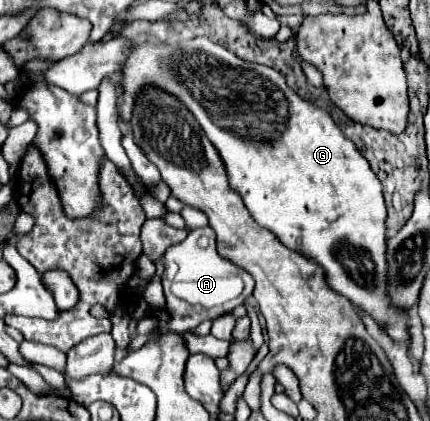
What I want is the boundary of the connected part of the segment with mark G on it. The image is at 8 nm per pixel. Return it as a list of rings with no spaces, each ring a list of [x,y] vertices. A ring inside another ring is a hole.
[[[143,36],[131,50],[127,60],[121,64],[121,88],[123,104],[119,106],[119,118],[127,124],[127,134],[123,134],[121,144],[127,152],[134,172],[145,184],[161,180],[157,167],[148,160],[132,135],[131,114],[135,106],[135,96],[145,90],[145,86],[155,86],[171,96],[175,96],[183,106],[195,116],[211,144],[217,148],[225,170],[227,180],[233,192],[237,192],[255,218],[267,230],[279,236],[279,240],[291,248],[307,254],[317,260],[327,274],[327,284],[351,300],[351,304],[361,306],[377,322],[381,322],[387,334],[395,340],[409,340],[407,334],[407,314],[391,310],[387,302],[387,282],[385,282],[385,202],[381,194],[381,182],[375,172],[369,168],[365,156],[357,146],[343,136],[333,118],[313,102],[295,94],[285,78],[261,64],[251,64],[237,58],[227,48],[211,42],[209,38],[191,38],[179,40],[175,44],[161,42],[157,38]],[[243,90],[255,90],[251,98],[243,96]]]

